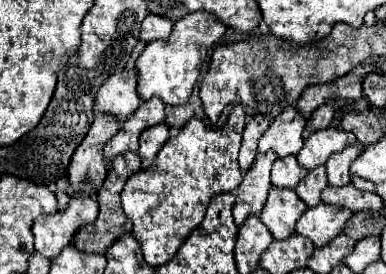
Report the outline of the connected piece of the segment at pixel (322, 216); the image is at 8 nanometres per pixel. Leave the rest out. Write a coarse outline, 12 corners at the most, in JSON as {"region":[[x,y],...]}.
{"region":[[319,202],[297,220],[297,232],[325,246],[353,212]]}

